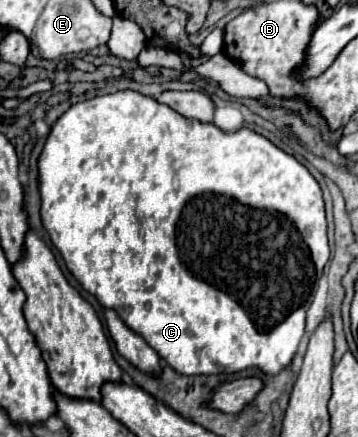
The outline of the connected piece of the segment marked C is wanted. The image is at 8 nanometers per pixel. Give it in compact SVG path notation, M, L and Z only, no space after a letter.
M119 90L113 94L95 96L73 104L61 114L43 144L39 162L39 194L41 194L41 222L53 246L63 256L69 272L77 282L93 294L103 308L111 308L127 328L143 336L149 346L175 372L185 376L237 374L247 368L259 368L263 374L277 376L295 358L299 342L305 334L305 314L313 302L317 280L329 260L327 220L323 194L309 170L291 154L271 144L267 138L241 128L237 132L223 132L215 124L201 124L183 118L167 104L133 90Z

